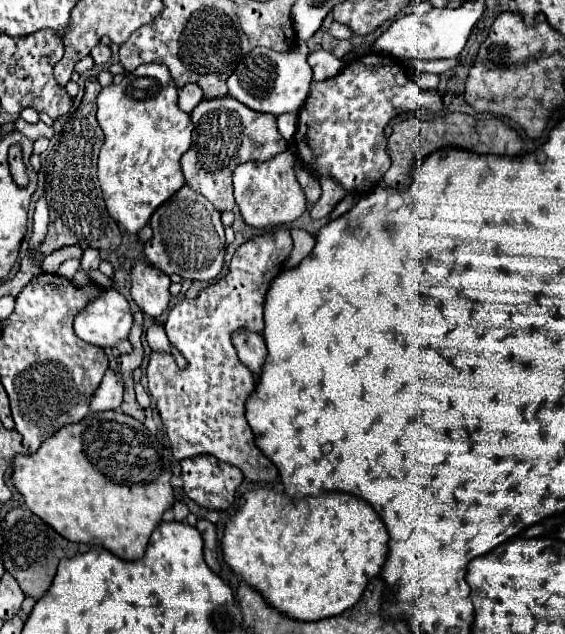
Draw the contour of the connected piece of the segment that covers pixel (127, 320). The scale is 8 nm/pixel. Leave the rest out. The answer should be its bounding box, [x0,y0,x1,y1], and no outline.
[73,288,133,350]

